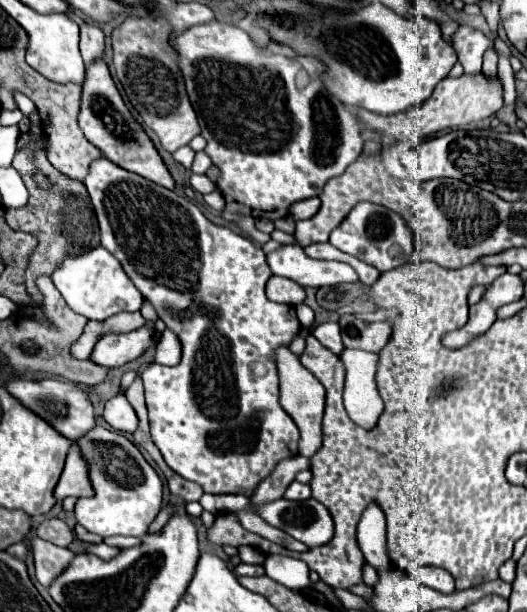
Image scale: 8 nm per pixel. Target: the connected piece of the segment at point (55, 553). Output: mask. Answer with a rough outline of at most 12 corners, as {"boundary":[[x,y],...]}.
{"boundary":[[33,538],[35,576],[49,586],[75,556],[69,548]]}

